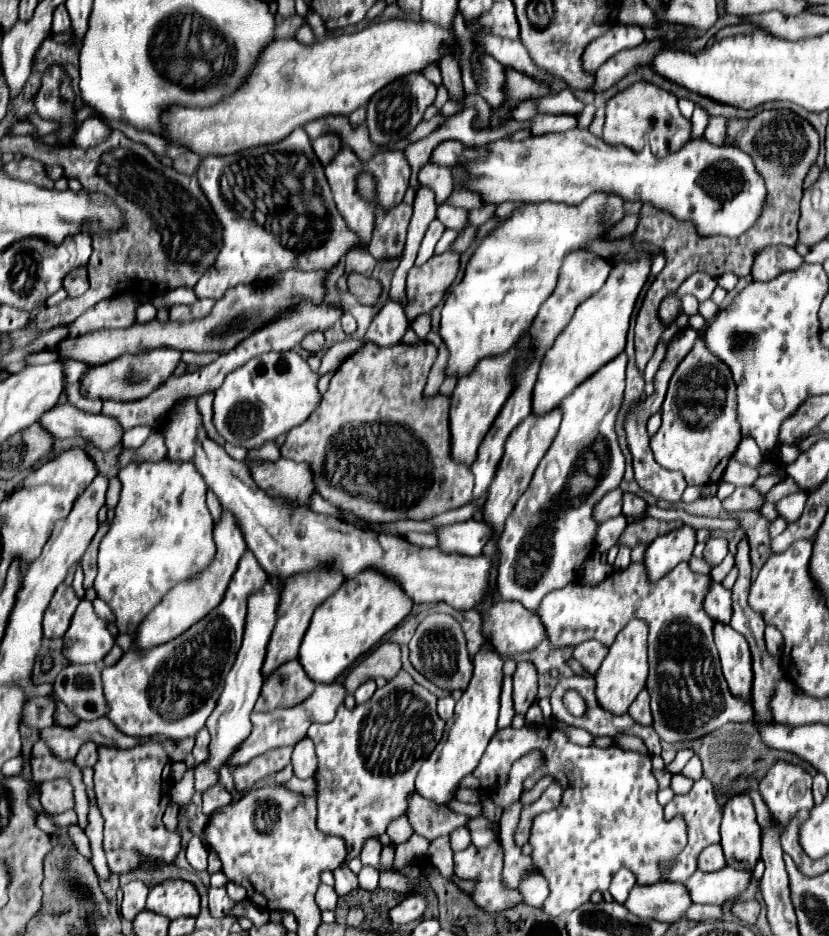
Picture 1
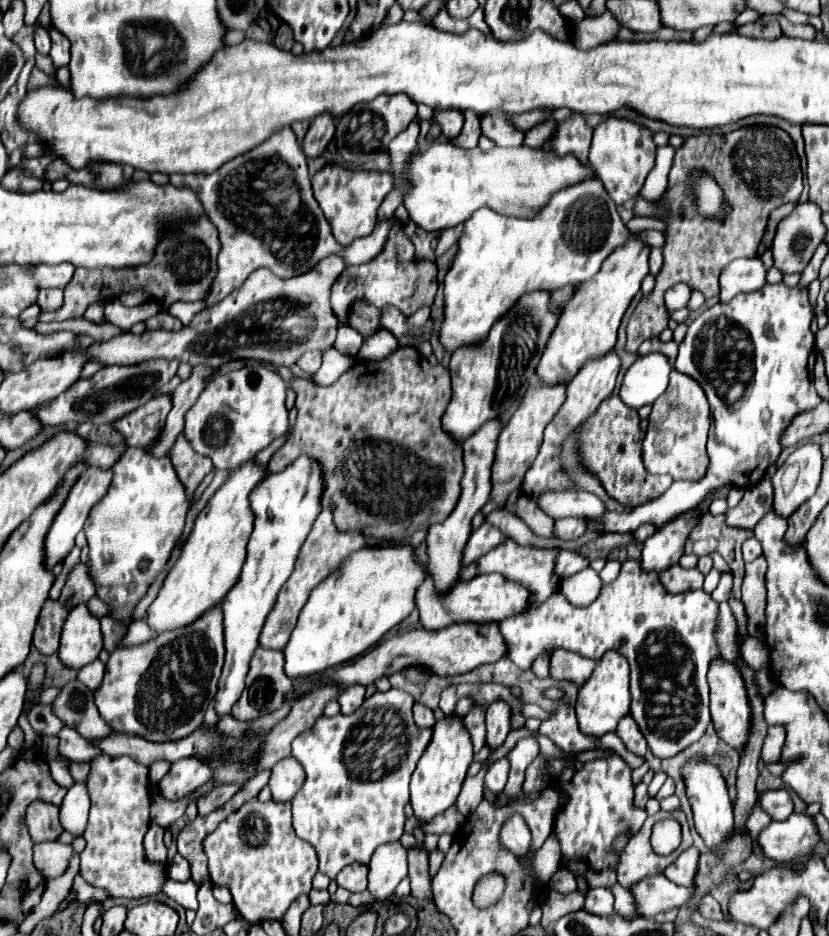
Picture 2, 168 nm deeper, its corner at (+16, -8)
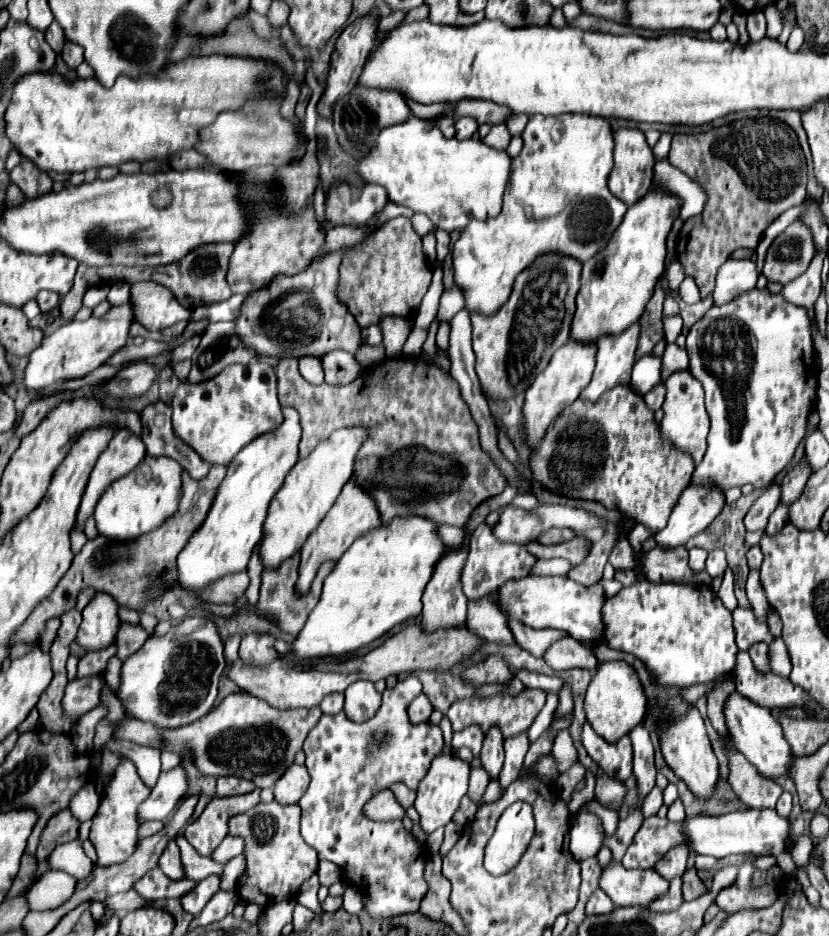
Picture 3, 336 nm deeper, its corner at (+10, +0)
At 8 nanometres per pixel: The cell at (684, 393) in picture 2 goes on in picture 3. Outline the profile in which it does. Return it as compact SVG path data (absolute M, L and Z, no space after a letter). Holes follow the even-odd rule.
M688 370L682 372L674 372L668 380L666 380L666 400L662 404L664 410L664 418L662 418L662 436L668 440L672 440L678 448L686 450L696 464L700 464L704 452L706 452L706 436L710 430L710 420L704 408L704 392L702 392L702 384L690 376Z

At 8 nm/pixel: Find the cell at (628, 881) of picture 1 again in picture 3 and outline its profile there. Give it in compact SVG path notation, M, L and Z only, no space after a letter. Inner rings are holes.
M596 890L586 904L588 916L600 916L600 914L606 914L606 912L612 912L612 910L614 910L614 904L610 902L610 898L602 890Z

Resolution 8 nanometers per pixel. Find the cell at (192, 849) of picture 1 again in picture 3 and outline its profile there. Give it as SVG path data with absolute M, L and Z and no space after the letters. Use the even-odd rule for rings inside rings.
M180 834L176 838L176 844L180 848L180 854L182 854L182 864L184 864L184 872L190 880L194 882L200 882L212 874L216 874L218 878L222 878L222 872L224 872L224 866L212 858L204 858L200 856L190 844L188 840Z

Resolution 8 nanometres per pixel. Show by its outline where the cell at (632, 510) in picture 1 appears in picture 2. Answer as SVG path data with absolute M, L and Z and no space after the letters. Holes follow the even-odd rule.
M576 490L548 492L544 496L544 502L548 504L548 508L542 506L542 510L552 518L564 518L564 516L596 518L606 512L604 502L592 492L576 492Z

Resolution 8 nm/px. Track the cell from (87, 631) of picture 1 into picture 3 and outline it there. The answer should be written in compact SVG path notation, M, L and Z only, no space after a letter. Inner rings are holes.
M96 592L92 602L84 608L82 616L84 620L76 638L82 648L102 650L116 640L116 632L120 628L118 602L110 594Z

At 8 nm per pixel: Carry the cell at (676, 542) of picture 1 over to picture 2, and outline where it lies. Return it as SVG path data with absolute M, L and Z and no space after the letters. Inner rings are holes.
M702 510L686 512L678 516L676 520L668 522L666 526L662 526L662 530L656 530L650 538L646 538L644 548L642 548L640 566L646 572L664 572L672 564L676 564L680 556L684 554L686 538L696 518L700 516L700 512Z

